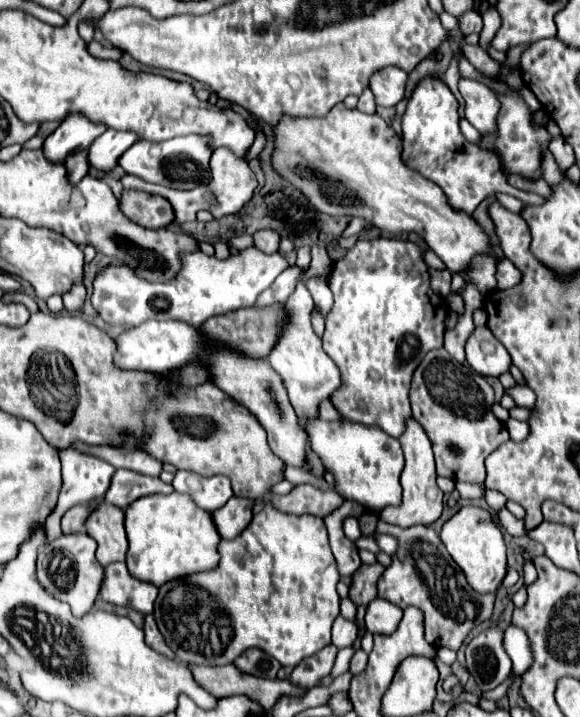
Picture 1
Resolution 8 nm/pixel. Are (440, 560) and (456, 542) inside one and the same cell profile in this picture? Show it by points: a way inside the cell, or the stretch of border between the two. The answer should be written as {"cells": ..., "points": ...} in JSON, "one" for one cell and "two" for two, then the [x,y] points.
{"cells":"two","points":[[440,534],[441,542],[449,551],[451,558],[465,573],[473,590],[480,593],[496,593]]}

